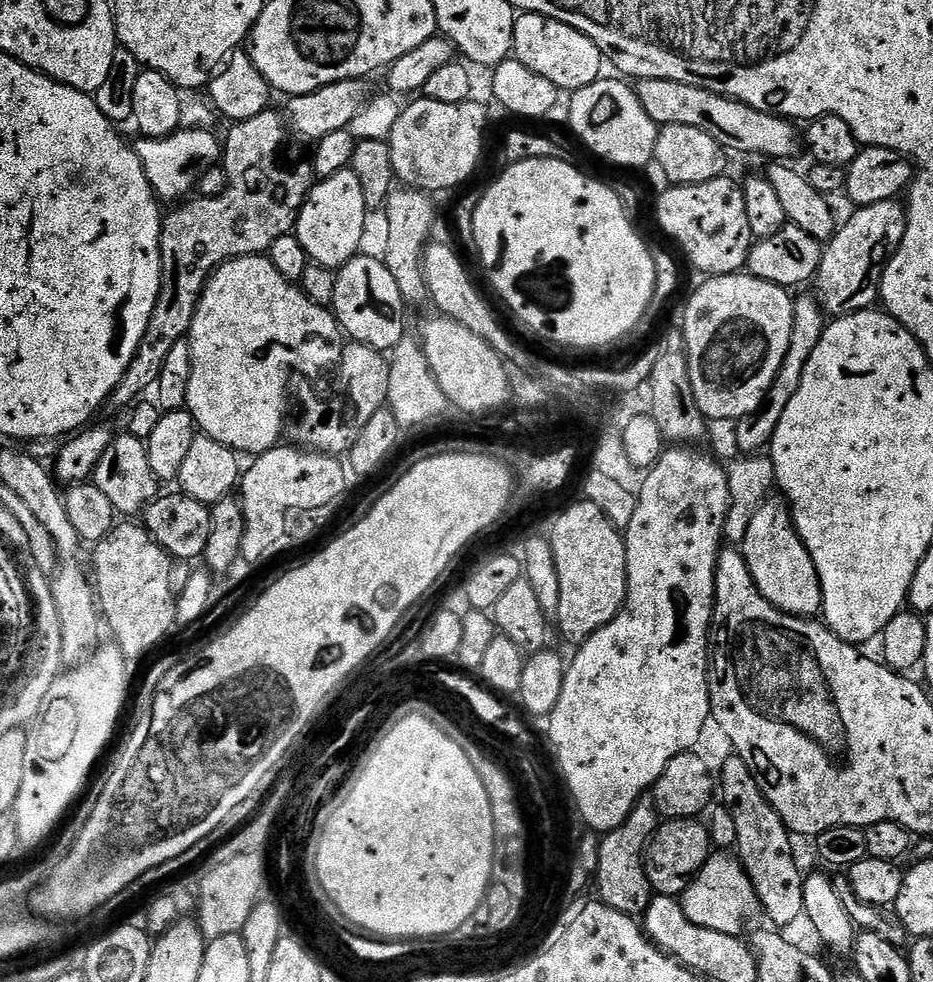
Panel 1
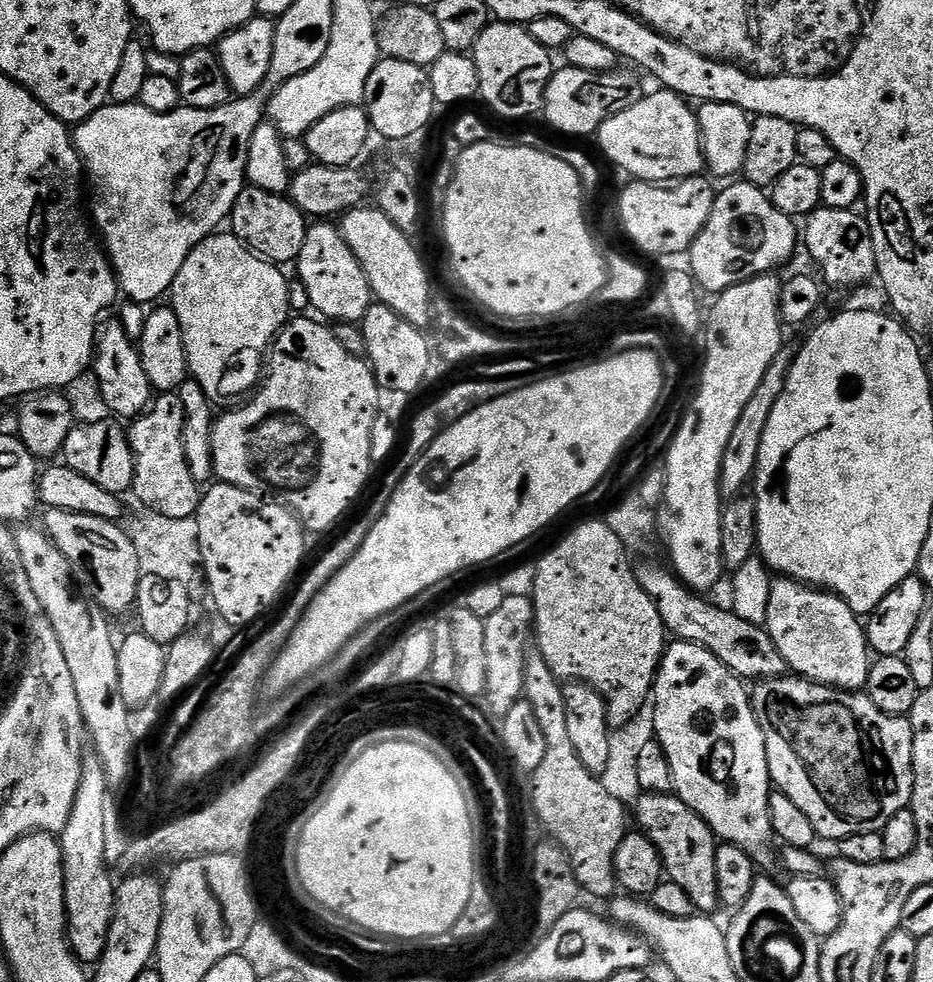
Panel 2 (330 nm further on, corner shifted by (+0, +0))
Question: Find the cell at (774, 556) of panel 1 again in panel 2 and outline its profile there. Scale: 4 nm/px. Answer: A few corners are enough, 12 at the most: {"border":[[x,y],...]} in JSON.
{"border":[[773,579],[766,631],[795,675],[867,685],[866,628],[839,596]]}

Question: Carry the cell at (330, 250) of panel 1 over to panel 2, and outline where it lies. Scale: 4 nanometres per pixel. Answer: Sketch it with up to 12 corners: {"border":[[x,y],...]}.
{"border":[[316,222],[294,262],[309,305],[359,325],[372,287],[339,227]]}

